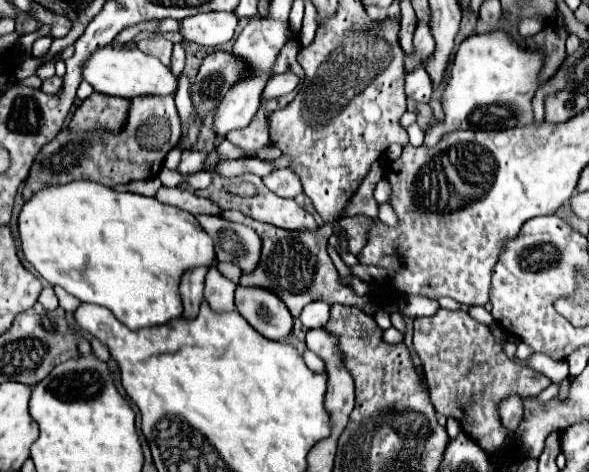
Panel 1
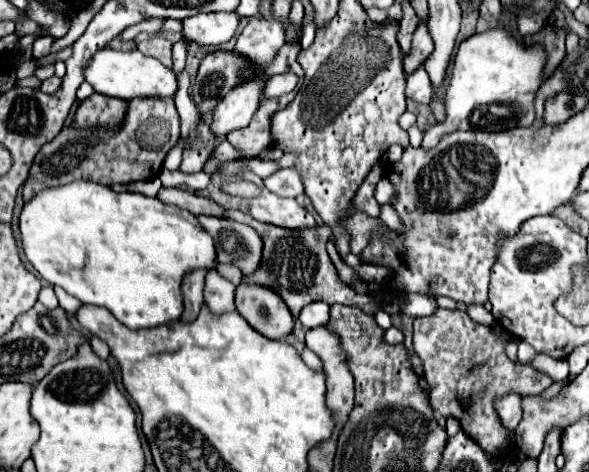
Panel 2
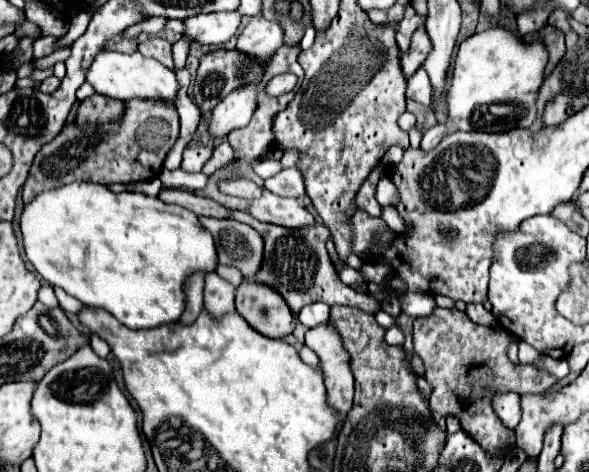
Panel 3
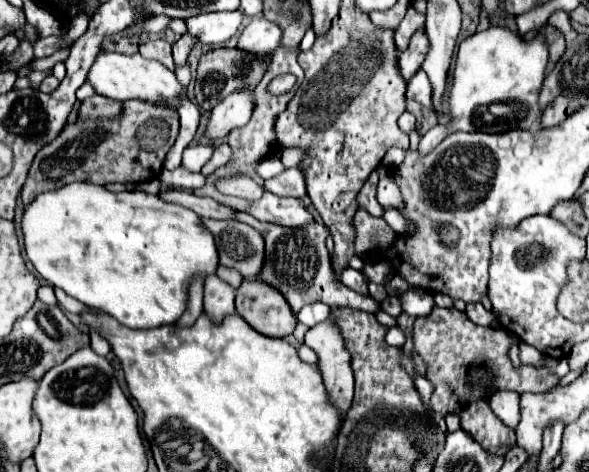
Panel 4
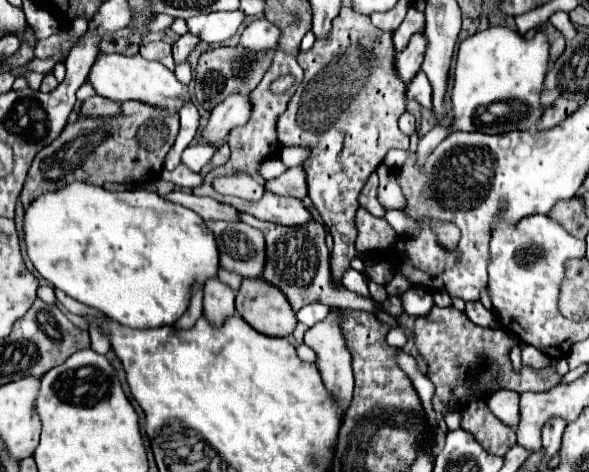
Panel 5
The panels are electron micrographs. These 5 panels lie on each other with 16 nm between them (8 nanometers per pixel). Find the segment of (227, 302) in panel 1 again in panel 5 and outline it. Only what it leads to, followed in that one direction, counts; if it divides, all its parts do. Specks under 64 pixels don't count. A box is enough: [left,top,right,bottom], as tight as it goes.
[204,278,236,328]

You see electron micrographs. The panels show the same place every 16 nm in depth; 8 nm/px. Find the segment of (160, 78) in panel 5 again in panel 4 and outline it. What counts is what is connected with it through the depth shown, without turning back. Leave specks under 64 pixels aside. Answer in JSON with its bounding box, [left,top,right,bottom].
[88,52,188,110]

